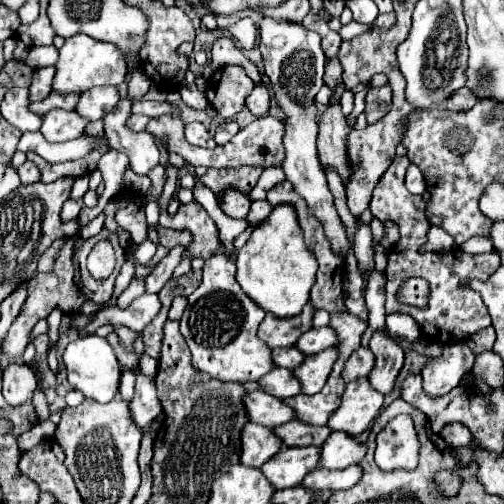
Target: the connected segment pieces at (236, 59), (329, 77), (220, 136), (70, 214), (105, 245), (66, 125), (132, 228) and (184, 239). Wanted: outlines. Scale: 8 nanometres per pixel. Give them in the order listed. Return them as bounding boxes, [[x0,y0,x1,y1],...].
[[202,35,262,83],[324,57,344,87],[214,121,238,145],[60,199,83,222],[87,239,116,281],[40,109,88,143],[116,202,148,245],[156,225,192,249]]

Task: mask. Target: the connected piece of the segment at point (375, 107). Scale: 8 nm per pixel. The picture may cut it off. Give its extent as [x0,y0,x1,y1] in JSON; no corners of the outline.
[366,85,392,123]

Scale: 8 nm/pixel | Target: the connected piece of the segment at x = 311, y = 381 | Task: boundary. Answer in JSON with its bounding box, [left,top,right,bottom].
[294,347,338,395]

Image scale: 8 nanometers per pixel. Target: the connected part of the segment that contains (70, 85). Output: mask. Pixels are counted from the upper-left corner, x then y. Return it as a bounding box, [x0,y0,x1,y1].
[54,33,126,93]

